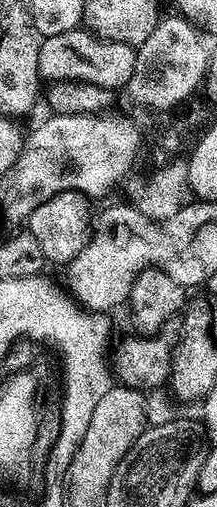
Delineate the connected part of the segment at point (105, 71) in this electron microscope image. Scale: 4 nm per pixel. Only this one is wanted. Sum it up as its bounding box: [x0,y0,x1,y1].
[37,29,137,88]

